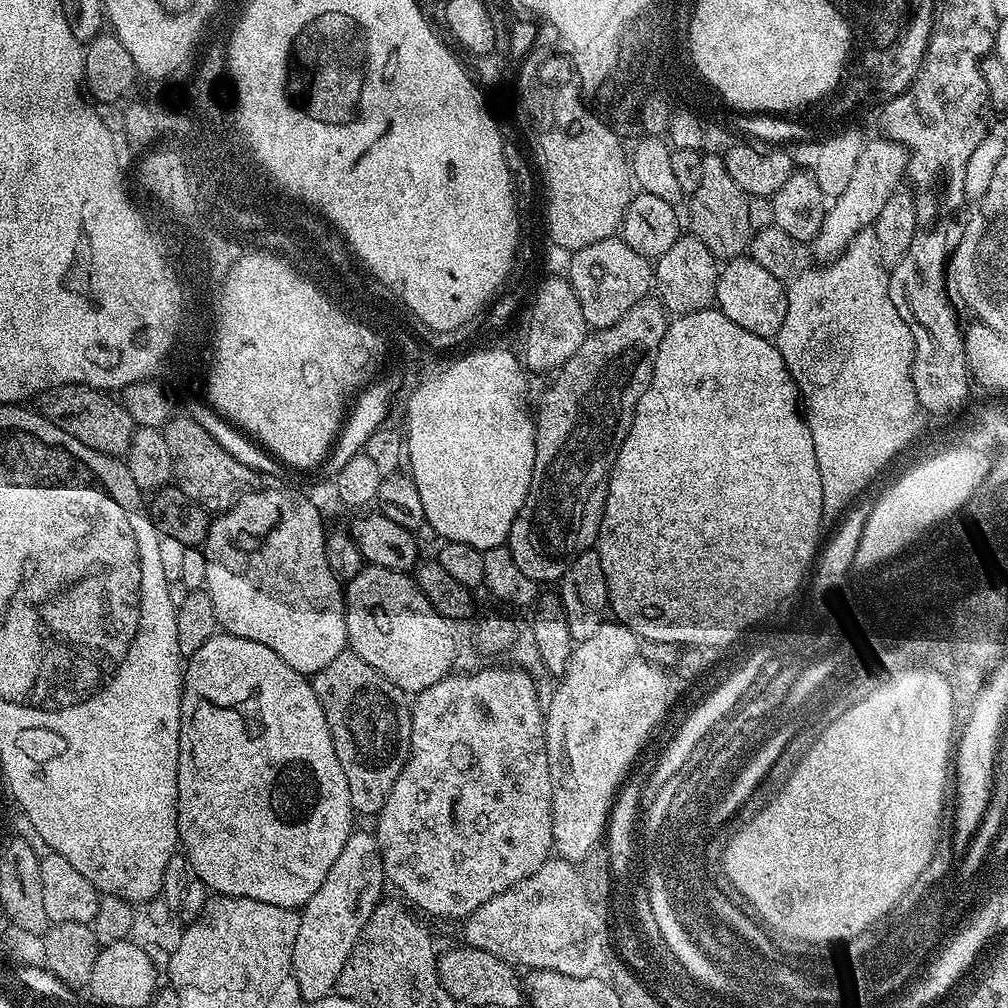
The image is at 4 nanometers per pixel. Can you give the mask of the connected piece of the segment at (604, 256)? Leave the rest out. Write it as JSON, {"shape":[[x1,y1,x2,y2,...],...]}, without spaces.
{"shape":[[619,235,610,238,602,238,602,242,590,242,590,246,582,246,571,253,568,260,568,272,566,278,578,294,578,306,582,306,582,318,586,318,589,329,599,330,614,326,630,306,634,306,638,301,645,299,654,288,654,264,649,257,638,254,638,250,630,250,626,242,621,240]]}

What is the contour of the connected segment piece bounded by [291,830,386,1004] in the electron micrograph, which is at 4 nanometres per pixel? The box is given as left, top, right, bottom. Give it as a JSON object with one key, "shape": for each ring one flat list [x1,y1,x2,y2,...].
{"shape":[[353,831,321,886,300,910,291,962,303,1003,320,1001,335,991,342,966,360,939,370,914,381,903,385,886,384,863,375,835,371,831]]}

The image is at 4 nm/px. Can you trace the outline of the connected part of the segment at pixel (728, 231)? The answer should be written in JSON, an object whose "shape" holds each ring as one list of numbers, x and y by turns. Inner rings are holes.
{"shape":[[705,155,702,162,702,179,698,190,687,201,688,220,692,223,691,235,697,236,704,243,706,250,714,254,717,261,727,262,745,255,748,242,754,229,750,226,750,210,748,209,747,192,744,192,734,178,730,178,730,170,726,170,723,155]]}

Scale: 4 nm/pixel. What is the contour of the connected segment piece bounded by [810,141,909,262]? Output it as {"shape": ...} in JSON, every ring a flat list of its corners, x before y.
{"shape":[[870,141,865,143,862,154,854,166,854,175,846,190,827,205,822,230,810,242,813,261,831,262,839,258,858,233,871,229,882,206,905,183,908,170,909,152,903,145,894,141]]}

